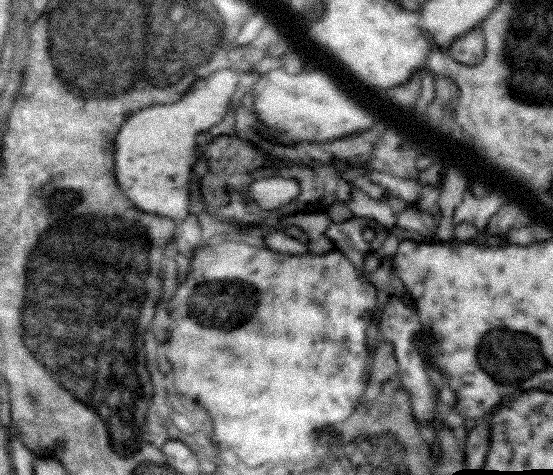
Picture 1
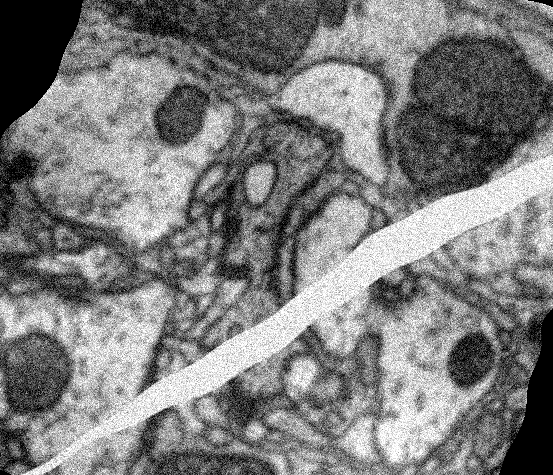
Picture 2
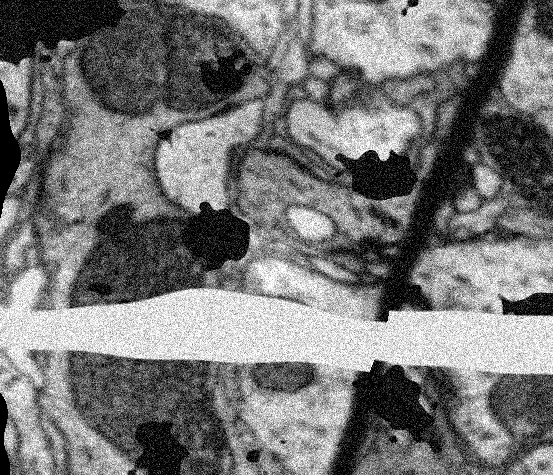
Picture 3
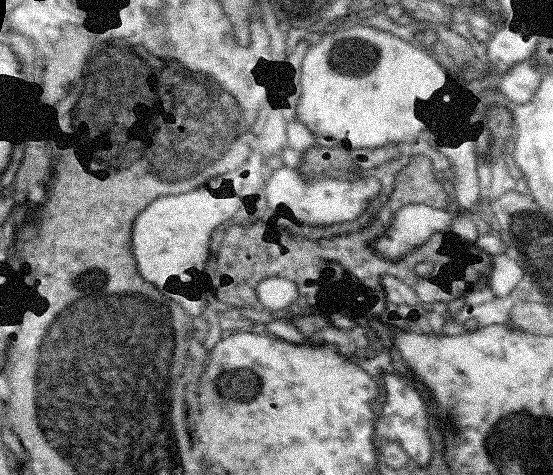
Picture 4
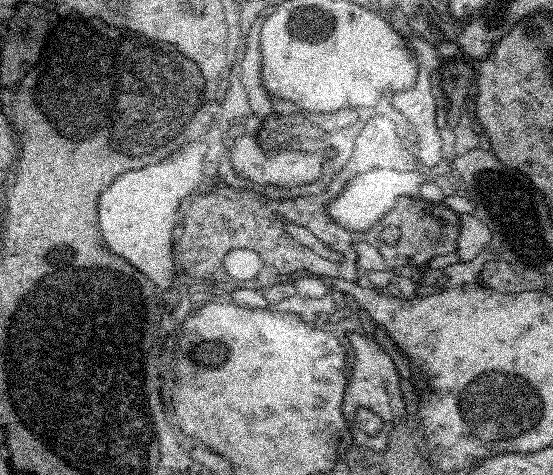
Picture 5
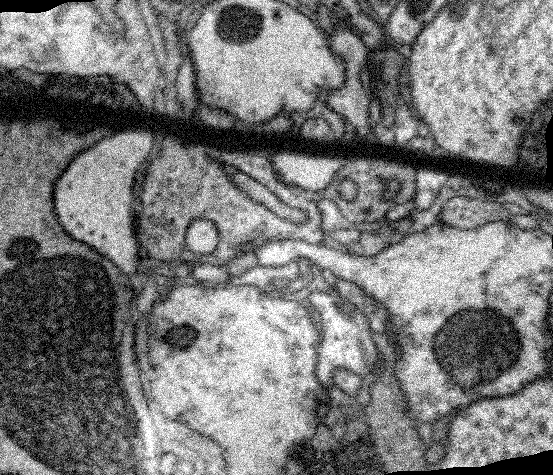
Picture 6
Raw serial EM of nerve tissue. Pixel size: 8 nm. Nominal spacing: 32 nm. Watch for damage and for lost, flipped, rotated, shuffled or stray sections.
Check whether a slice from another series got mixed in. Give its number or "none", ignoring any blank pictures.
none

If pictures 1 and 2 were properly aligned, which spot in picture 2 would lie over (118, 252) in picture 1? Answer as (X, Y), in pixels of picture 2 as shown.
(267, 38)

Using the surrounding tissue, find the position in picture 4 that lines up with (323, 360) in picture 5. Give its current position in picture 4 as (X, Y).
(352, 393)

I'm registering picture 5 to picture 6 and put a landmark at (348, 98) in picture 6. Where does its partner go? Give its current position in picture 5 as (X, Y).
(414, 99)

